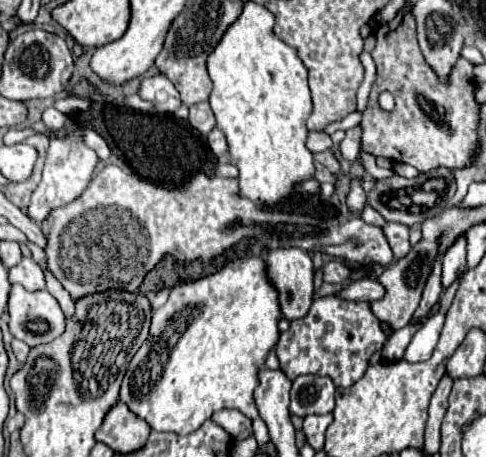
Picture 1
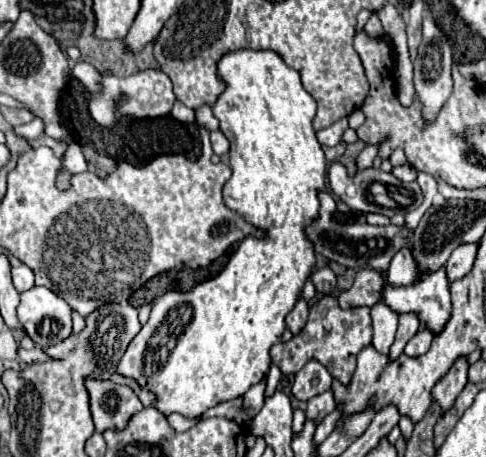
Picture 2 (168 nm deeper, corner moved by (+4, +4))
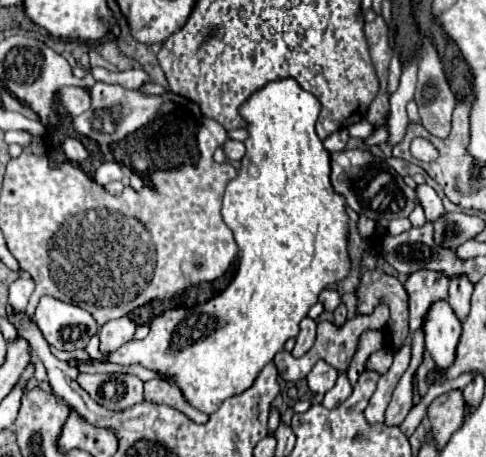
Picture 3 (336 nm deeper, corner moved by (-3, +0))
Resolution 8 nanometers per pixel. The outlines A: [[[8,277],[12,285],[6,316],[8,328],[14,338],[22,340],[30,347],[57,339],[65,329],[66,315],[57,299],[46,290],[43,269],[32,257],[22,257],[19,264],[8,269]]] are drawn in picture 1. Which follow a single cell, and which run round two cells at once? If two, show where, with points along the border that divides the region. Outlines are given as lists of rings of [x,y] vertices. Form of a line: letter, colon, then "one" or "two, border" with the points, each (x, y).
A: two, border (12, 285), (20, 283), (29, 290), (45, 289)

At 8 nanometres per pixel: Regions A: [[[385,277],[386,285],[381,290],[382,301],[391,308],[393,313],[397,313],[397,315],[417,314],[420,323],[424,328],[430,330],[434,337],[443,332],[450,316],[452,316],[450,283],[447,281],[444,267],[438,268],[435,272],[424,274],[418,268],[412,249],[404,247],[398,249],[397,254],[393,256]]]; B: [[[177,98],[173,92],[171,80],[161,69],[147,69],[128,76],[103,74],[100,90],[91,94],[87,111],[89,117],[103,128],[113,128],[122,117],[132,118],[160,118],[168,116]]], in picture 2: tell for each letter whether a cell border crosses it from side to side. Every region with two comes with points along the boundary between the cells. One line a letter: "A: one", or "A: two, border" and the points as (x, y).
A: two, border (425, 275), (410, 285), (395, 287), (388, 282), (386, 283)
B: one

